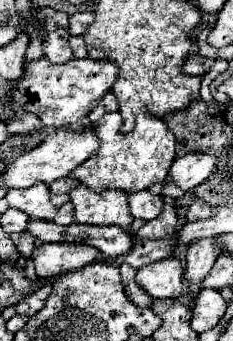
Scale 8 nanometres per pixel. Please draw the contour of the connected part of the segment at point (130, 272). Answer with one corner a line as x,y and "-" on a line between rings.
120,265
120,275
122,275
122,285
124,285
124,291
128,293
128,299
134,303
134,305
140,305
140,307
150,307
152,305
152,297
148,297
140,285
136,285
136,269
132,269
130,265

